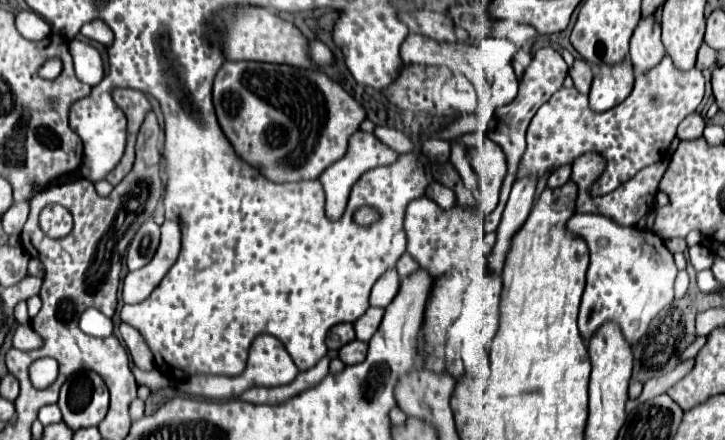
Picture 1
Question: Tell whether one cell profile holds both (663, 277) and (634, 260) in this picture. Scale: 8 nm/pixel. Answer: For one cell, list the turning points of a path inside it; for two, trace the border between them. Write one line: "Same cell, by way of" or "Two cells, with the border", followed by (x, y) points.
Same cell, by way of (649, 271)

